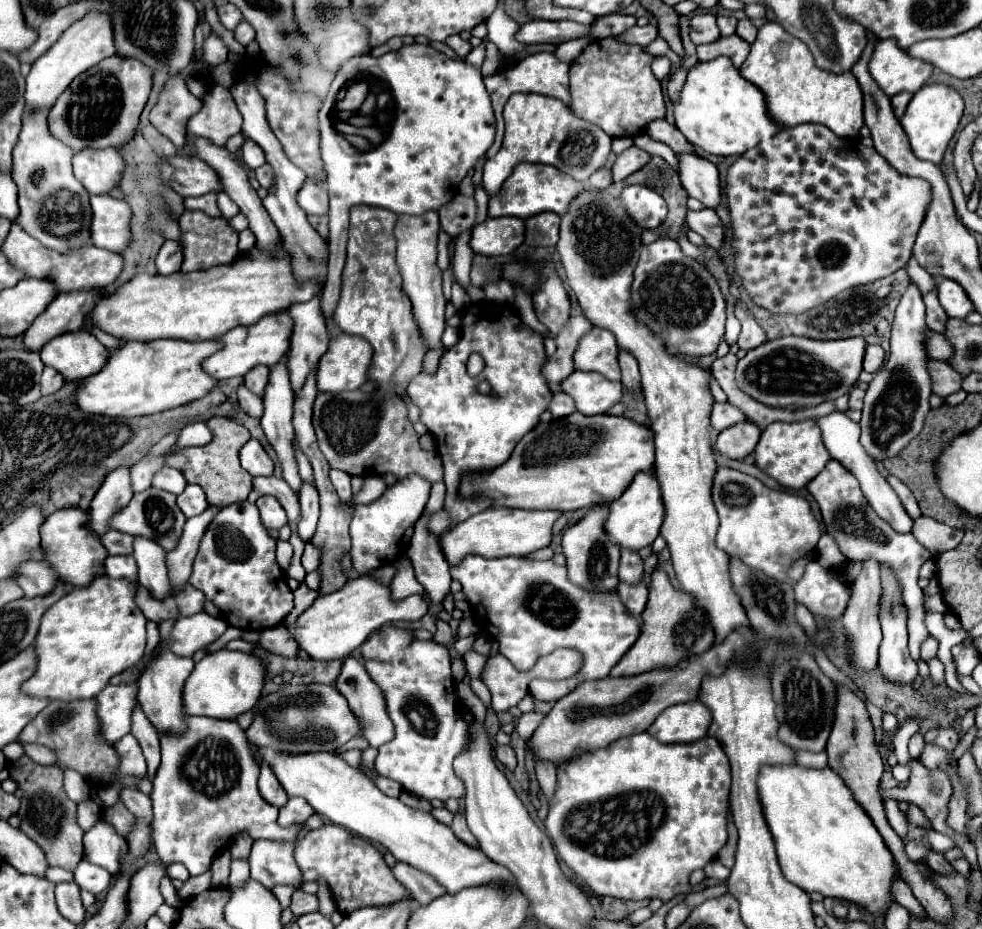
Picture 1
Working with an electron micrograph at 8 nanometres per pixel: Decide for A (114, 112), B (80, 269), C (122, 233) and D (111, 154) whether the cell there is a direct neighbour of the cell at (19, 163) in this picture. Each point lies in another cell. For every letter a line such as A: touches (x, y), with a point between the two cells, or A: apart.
A: touches (55, 136)
B: touches (43, 244)
C: touches (91, 218)
D: touches (76, 177)

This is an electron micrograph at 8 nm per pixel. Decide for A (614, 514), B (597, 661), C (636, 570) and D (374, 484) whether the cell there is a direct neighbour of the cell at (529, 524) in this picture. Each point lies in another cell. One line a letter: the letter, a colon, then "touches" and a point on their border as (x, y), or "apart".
A: apart
B: touches (488, 557)
C: apart
D: apart

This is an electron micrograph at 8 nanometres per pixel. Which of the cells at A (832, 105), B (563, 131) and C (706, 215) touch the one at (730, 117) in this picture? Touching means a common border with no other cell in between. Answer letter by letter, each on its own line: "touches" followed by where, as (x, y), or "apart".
A: touches (761, 95)
B: apart
C: apart

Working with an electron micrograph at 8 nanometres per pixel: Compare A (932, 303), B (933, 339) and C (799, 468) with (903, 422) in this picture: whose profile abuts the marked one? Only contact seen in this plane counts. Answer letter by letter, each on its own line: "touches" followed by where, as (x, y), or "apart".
A: touches (924, 312)
B: touches (924, 343)
C: apart

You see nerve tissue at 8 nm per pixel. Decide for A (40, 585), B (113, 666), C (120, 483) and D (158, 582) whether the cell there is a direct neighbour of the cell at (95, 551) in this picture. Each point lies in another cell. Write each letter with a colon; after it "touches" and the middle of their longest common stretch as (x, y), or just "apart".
A: touches (54, 568)
B: touches (89, 582)
C: touches (88, 525)
D: apart

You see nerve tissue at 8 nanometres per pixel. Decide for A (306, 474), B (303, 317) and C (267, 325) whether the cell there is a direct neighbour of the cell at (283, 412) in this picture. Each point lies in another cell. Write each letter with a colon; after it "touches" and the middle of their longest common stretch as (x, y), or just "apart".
A: touches (297, 464)
B: touches (288, 377)
C: touches (278, 362)

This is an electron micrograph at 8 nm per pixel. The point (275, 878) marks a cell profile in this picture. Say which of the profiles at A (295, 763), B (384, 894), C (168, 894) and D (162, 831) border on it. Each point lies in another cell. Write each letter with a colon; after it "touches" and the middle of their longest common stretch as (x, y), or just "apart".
A: apart
B: touches (296, 863)
C: apart
D: touches (274, 840)

